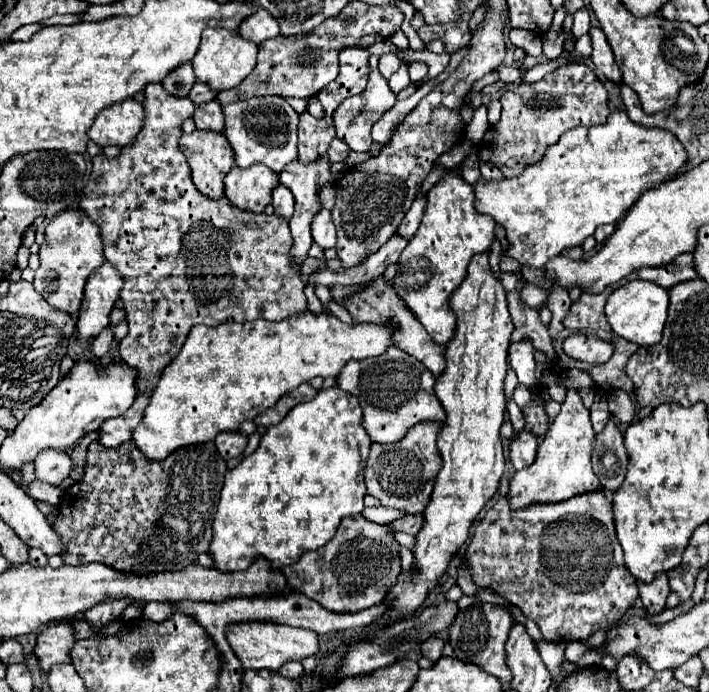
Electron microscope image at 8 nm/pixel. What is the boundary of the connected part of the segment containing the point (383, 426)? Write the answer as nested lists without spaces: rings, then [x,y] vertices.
[[[395,345],[379,357],[349,361],[341,369],[337,385],[359,399],[363,409],[363,427],[375,443],[397,443],[397,439],[405,437],[413,425],[421,421],[441,423],[445,419],[445,411],[433,393],[433,373]]]

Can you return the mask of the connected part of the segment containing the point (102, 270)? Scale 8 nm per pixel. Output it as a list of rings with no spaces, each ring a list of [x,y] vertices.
[[[107,261],[87,279],[83,303],[77,313],[79,343],[89,343],[109,325],[109,315],[119,299],[121,287],[121,275]]]

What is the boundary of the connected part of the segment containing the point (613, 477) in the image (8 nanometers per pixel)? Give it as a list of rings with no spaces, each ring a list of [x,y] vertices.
[[[612,417],[605,431],[597,433],[593,447],[593,471],[607,491],[617,491],[625,481],[625,471],[629,465],[629,455],[623,445],[623,435],[613,423]]]

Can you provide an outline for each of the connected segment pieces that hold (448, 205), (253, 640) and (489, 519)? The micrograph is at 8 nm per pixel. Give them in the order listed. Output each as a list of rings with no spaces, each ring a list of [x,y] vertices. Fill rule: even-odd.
[[[457,171],[443,173],[427,193],[427,207],[419,231],[409,241],[399,257],[399,269],[393,279],[399,297],[421,319],[431,339],[445,345],[455,331],[455,313],[449,307],[449,295],[461,285],[467,275],[467,265],[473,255],[489,251],[495,237],[495,219],[475,209],[475,187],[469,185]]]
[[[237,623],[227,629],[227,641],[245,669],[279,671],[283,663],[303,661],[319,651],[319,635],[309,629],[279,625],[279,623]]]
[[[603,489],[593,491],[593,495],[579,495],[573,499],[565,499],[565,503],[533,503],[533,507],[525,507],[521,511],[513,511],[509,507],[509,497],[499,497],[497,503],[485,513],[483,521],[477,525],[465,557],[473,569],[473,581],[477,587],[489,587],[489,589],[497,591],[499,595],[503,595],[509,603],[517,605],[527,619],[533,619],[539,625],[545,641],[553,641],[553,643],[557,643],[557,641],[587,641],[595,631],[613,627],[613,623],[619,623],[623,619],[623,615],[627,613],[627,609],[635,603],[635,599],[639,595],[633,575],[629,575],[627,567],[623,565],[623,551],[621,551],[619,539],[615,535],[613,505],[607,501]]]

